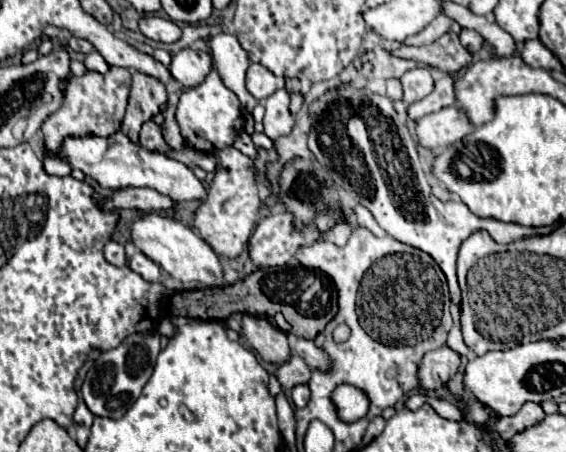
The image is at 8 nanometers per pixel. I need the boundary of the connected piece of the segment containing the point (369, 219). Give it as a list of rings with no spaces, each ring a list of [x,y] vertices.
[[[357,205],[355,207],[355,213],[357,213],[357,221],[359,221],[359,225],[363,225],[363,227],[367,227],[367,229],[371,229],[375,235],[385,235],[385,231],[377,225],[377,221],[375,221],[375,217],[365,209],[365,207],[361,207],[361,205]]]

